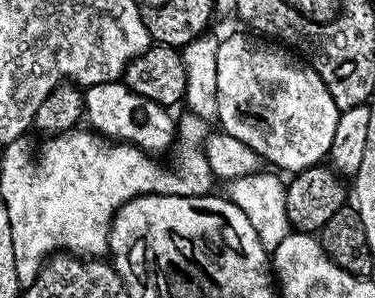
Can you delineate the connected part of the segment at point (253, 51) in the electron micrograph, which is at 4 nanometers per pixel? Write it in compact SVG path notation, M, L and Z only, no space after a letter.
M244 33L222 37L217 53L216 121L221 122L220 129L243 140L268 165L278 166L273 167L278 171L296 172L318 165L335 140L339 113L327 84L296 53Z

